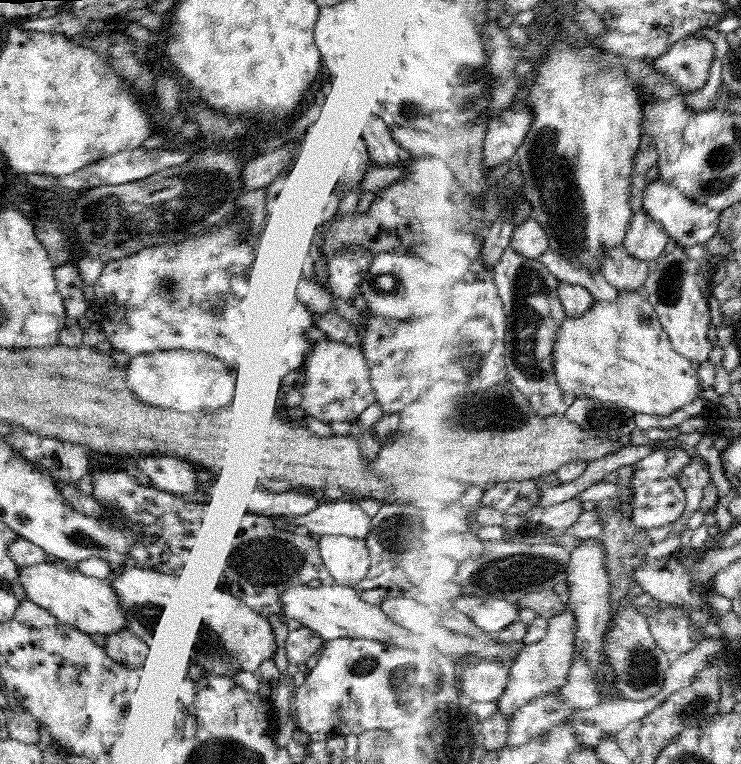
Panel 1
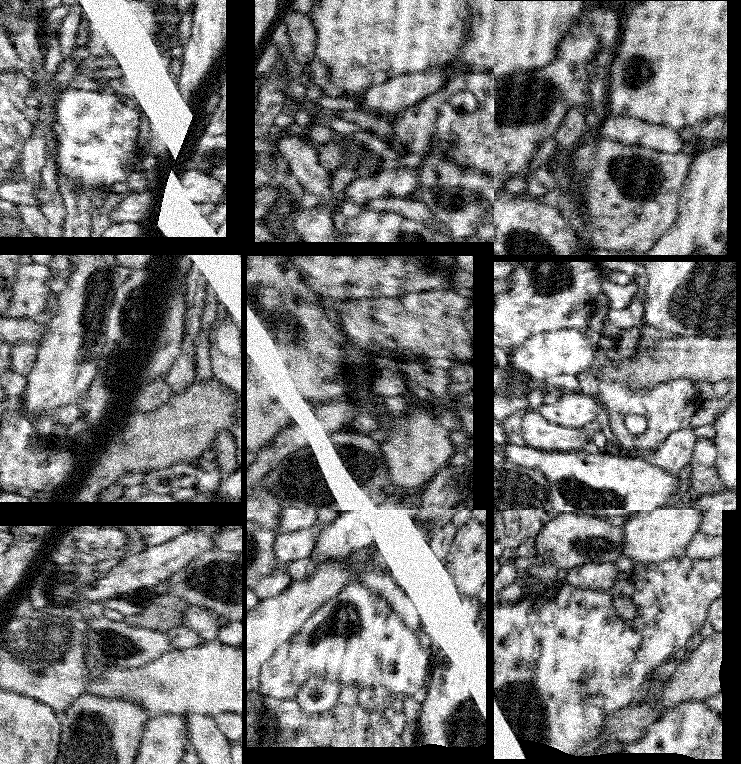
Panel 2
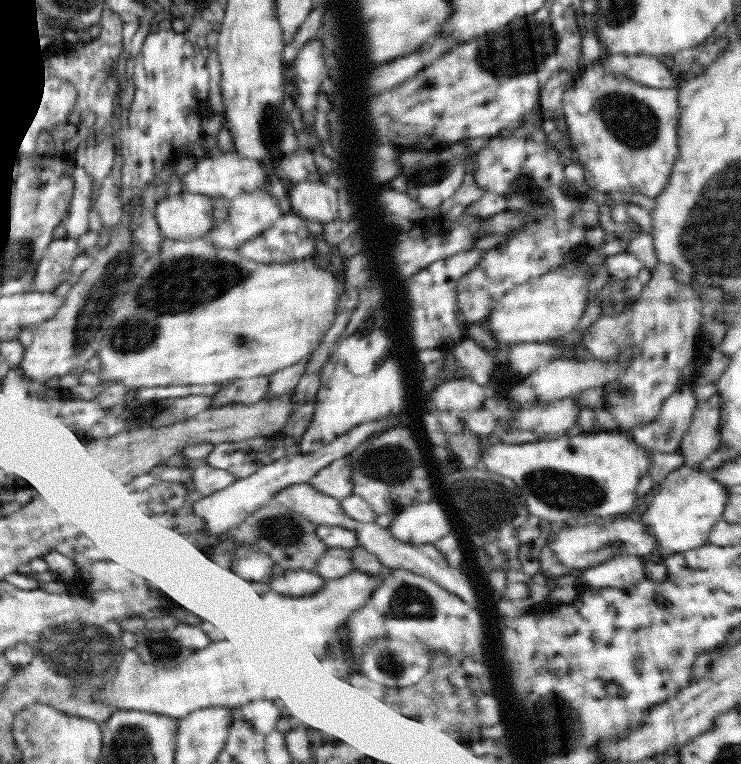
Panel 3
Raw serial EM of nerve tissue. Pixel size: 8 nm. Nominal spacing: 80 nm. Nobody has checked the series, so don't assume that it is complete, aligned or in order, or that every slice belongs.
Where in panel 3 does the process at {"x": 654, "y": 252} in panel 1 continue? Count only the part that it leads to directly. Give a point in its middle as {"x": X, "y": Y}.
{"x": 189, "y": 216}

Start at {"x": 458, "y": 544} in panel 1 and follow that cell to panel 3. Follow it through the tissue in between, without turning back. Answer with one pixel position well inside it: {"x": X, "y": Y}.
{"x": 333, "y": 480}

